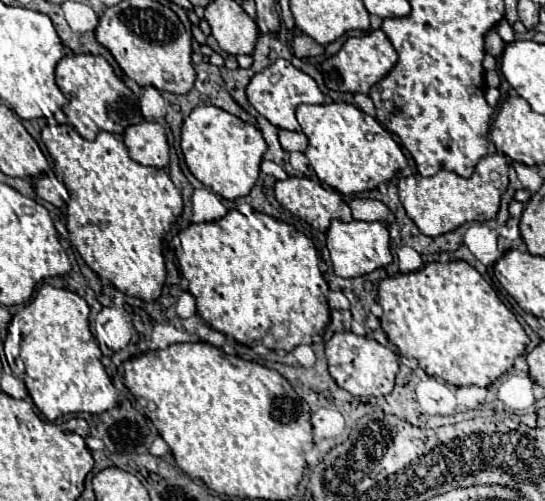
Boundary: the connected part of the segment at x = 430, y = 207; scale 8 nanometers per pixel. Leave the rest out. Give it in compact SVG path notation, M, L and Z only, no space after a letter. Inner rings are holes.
M499 152L479 160L471 178L463 178L455 172L441 170L431 178L419 174L399 180L399 198L409 218L419 226L425 236L441 236L455 230L465 222L487 222L497 216L501 196L507 190L507 158Z

